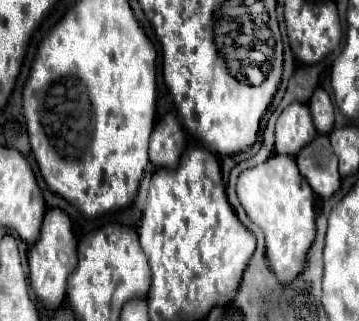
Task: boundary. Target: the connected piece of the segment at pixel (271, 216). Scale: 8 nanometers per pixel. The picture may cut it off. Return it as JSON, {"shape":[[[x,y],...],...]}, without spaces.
{"shape":[[[272,155],[266,163],[256,165],[240,173],[236,183],[236,195],[246,215],[264,231],[266,259],[276,273],[280,285],[290,285],[308,265],[308,253],[316,237],[316,211],[314,191],[300,175],[292,157]]]}

